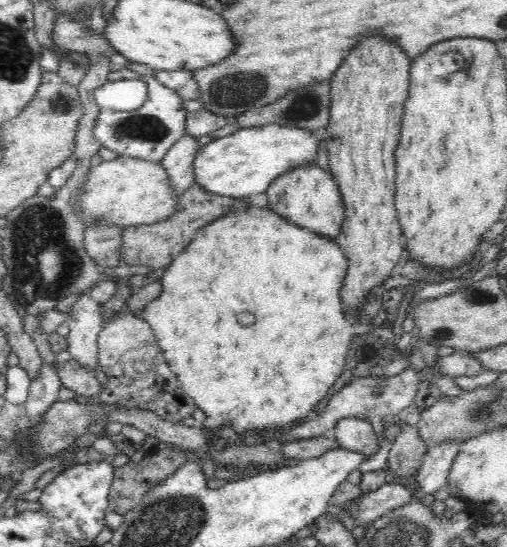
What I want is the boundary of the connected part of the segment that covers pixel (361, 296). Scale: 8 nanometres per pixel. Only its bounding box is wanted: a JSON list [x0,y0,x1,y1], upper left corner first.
[323,36,410,314]

